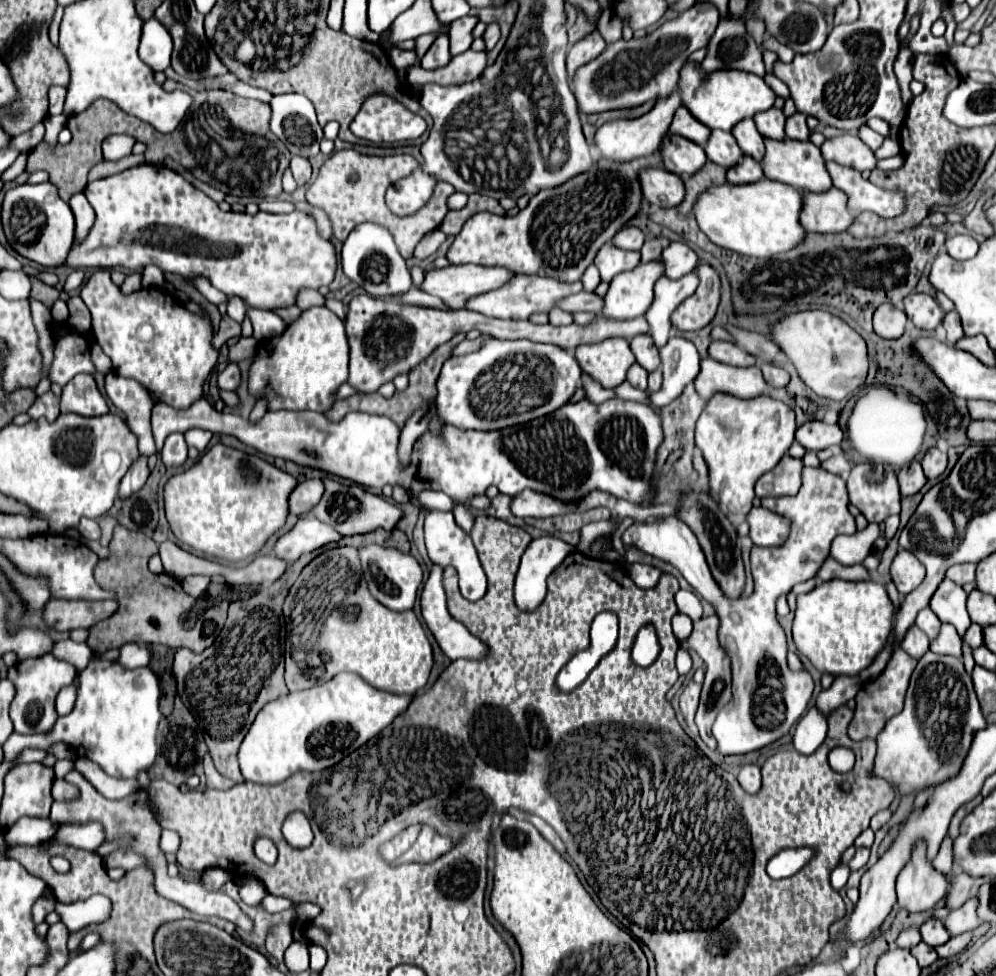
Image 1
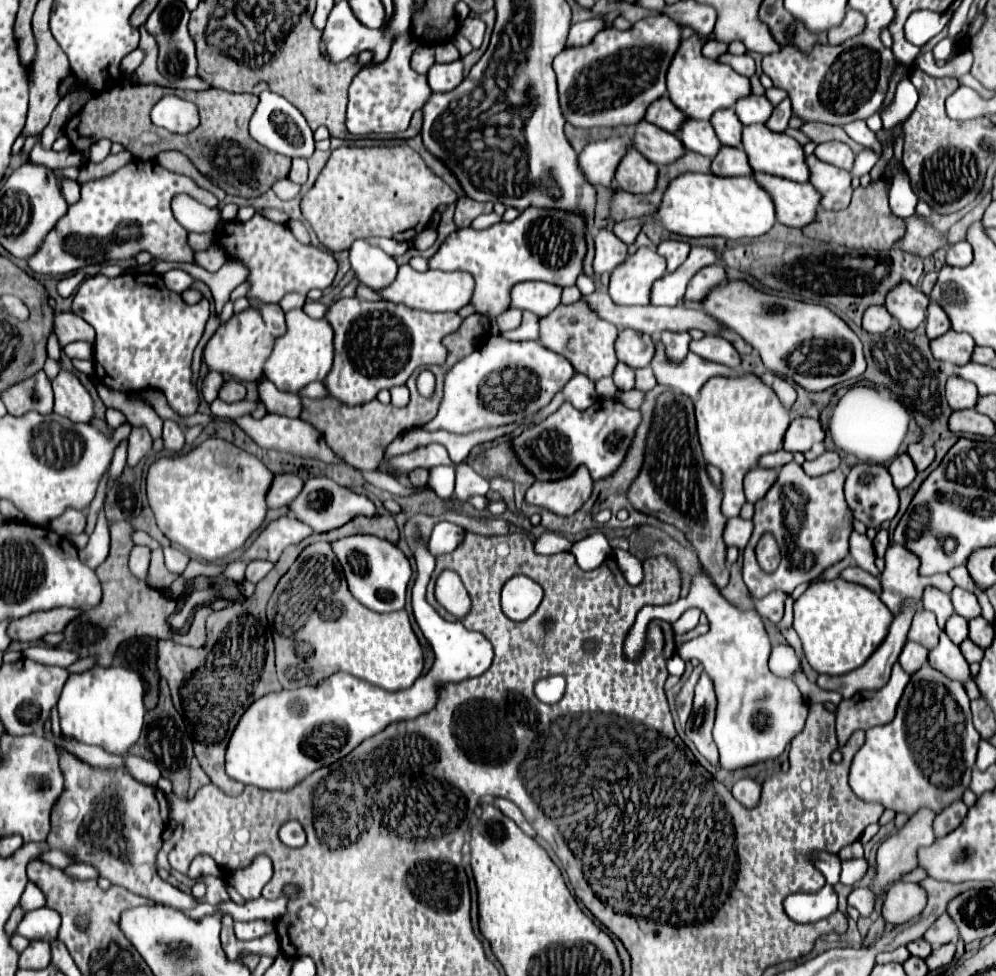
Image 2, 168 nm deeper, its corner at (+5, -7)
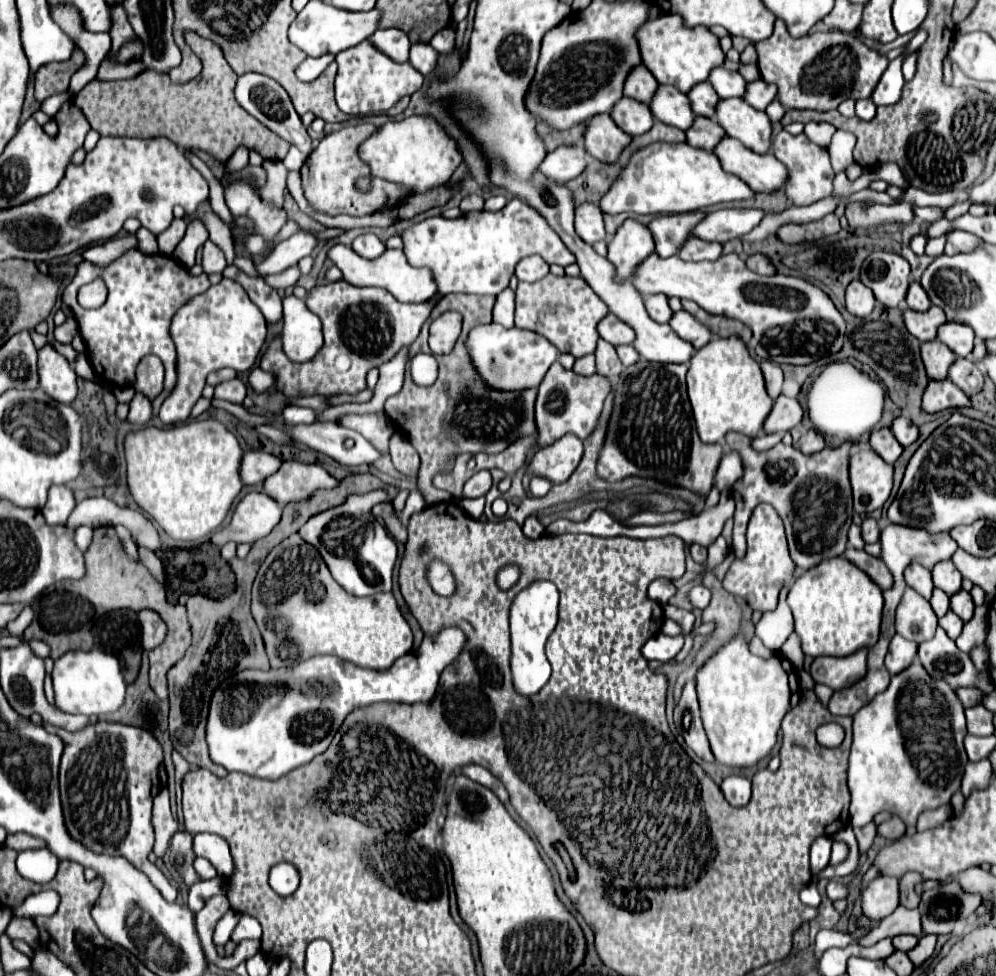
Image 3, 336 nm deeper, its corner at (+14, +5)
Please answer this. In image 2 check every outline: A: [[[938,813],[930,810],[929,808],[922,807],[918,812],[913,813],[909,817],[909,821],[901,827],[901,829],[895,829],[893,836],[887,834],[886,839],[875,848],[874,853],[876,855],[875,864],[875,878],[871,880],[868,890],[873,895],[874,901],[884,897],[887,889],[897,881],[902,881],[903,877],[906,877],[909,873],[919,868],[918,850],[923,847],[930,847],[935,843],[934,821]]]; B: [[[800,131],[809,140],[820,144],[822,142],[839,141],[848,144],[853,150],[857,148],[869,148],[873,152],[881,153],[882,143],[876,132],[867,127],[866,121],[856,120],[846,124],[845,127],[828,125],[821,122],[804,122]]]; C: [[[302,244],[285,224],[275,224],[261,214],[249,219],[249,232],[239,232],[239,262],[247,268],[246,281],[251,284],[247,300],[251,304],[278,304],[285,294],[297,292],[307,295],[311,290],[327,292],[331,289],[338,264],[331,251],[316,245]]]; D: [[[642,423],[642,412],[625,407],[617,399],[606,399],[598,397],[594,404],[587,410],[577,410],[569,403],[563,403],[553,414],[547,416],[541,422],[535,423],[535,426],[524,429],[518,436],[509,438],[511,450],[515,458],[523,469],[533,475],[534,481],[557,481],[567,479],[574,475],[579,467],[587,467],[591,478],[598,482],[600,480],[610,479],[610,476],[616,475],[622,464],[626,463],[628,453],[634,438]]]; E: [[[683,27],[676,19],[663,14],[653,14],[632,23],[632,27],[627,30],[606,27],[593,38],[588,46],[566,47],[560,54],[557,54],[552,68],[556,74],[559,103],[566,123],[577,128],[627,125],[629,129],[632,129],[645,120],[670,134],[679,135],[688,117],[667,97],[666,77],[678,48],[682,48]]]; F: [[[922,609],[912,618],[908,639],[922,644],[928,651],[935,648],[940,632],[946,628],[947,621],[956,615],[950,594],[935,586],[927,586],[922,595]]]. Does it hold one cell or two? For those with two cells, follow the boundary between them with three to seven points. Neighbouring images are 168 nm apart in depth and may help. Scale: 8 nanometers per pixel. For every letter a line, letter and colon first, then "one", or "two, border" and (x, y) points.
A: one
B: two, border (843, 127), (842, 129), (853, 140), (863, 145)
C: one
D: one
E: two, border (666, 95), (657, 99), (646, 110), (645, 119)
F: two, border (922, 609), (930, 611), (934, 615), (937, 625), (942, 629)

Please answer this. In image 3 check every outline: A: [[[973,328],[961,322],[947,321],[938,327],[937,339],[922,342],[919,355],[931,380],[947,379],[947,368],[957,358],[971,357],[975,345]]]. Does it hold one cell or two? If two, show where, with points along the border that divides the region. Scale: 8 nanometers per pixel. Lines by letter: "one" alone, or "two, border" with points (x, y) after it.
A: two, border (936, 339), (939, 339), (957, 357)

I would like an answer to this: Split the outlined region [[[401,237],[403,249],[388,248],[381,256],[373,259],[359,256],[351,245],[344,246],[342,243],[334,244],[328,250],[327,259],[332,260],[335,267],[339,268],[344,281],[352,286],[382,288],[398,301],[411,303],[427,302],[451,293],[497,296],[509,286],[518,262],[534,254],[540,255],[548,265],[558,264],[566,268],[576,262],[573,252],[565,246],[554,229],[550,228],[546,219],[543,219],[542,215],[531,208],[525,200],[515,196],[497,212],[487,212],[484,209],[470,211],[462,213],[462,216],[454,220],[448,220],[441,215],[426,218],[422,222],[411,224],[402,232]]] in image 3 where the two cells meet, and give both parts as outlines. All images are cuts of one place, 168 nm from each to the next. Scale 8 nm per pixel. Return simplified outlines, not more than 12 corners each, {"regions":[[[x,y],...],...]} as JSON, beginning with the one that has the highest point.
{"regions":[[[515,196],[497,212],[441,215],[402,232],[436,298],[497,296],[538,254],[576,262]],[[337,243],[327,259],[352,286],[382,288],[402,302],[436,298],[428,269],[403,249],[367,259]]]}

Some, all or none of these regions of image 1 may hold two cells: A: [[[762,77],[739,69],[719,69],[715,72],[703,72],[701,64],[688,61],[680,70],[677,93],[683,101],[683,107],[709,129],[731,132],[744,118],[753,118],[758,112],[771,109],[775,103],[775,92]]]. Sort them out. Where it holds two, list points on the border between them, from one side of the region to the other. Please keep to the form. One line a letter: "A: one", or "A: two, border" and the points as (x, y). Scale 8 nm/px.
A: one

